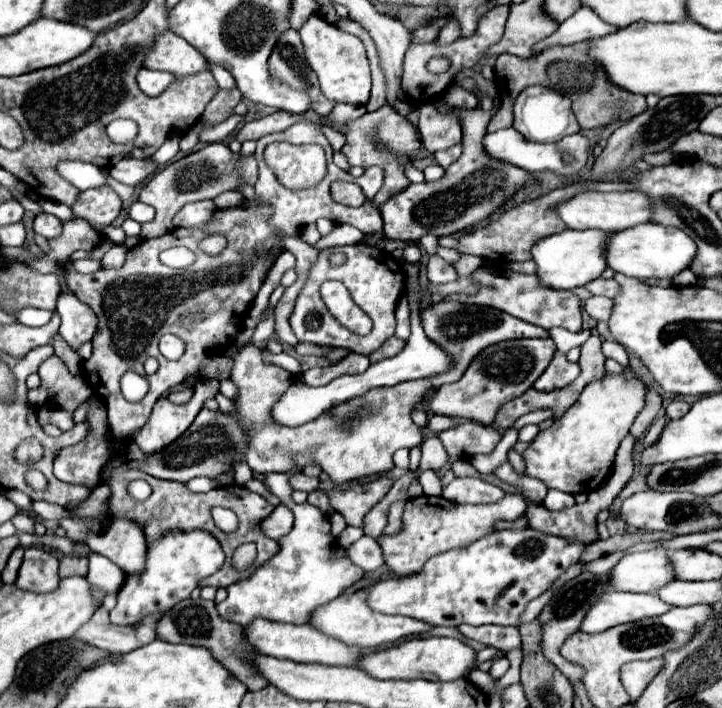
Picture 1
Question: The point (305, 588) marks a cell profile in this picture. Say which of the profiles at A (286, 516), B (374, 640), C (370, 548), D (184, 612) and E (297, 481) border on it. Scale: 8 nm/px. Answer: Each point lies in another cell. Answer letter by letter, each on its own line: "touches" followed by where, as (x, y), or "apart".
A: touches (293, 516)
B: touches (334, 598)
C: touches (355, 564)
D: touches (226, 619)
E: touches (288, 480)

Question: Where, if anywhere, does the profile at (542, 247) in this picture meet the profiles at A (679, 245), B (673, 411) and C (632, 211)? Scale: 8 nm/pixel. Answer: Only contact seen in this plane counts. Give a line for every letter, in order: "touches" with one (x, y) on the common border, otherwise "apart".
A: touches (605, 250)
B: apart
C: touches (587, 229)

